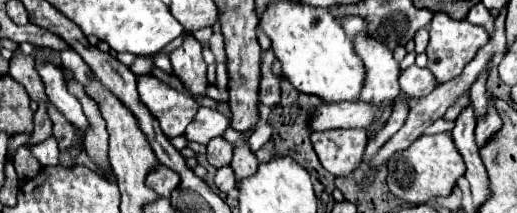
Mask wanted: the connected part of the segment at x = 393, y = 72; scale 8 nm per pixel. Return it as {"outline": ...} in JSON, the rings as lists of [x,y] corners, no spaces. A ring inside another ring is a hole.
{"outline":[[[345,16],[341,20],[341,26],[343,26],[345,34],[351,38],[351,42],[353,42],[355,50],[357,50],[357,56],[363,60],[363,66],[365,66],[365,86],[361,88],[361,100],[371,102],[371,104],[391,106],[393,98],[401,92],[399,82],[397,82],[397,78],[399,78],[399,62],[393,58],[391,50],[379,38],[369,34],[365,18],[361,18],[361,16]]]}

